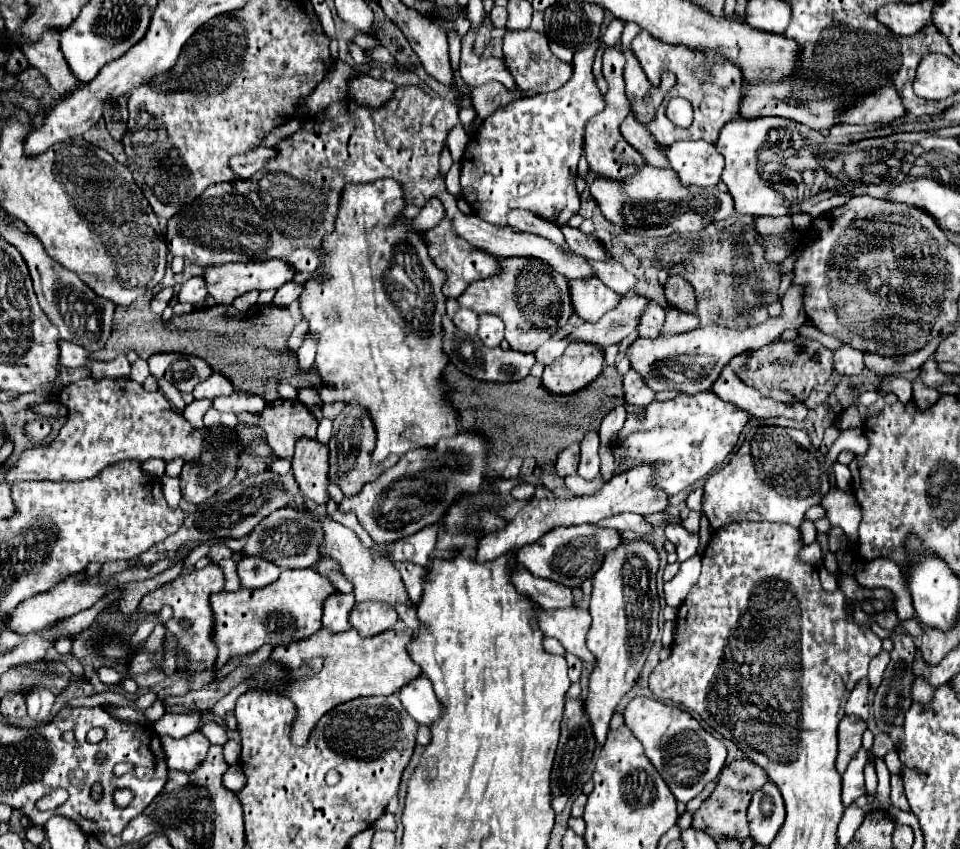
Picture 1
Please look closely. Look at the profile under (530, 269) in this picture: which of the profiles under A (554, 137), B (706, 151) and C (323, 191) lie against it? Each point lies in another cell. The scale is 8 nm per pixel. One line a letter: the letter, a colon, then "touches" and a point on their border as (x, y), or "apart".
A: apart
B: apart
C: touches (541, 260)

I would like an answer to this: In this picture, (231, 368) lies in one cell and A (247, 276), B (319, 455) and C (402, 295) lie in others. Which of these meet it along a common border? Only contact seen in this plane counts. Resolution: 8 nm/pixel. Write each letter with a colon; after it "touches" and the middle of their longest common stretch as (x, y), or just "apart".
A: touches (222, 303)
B: apart
C: touches (319, 376)

